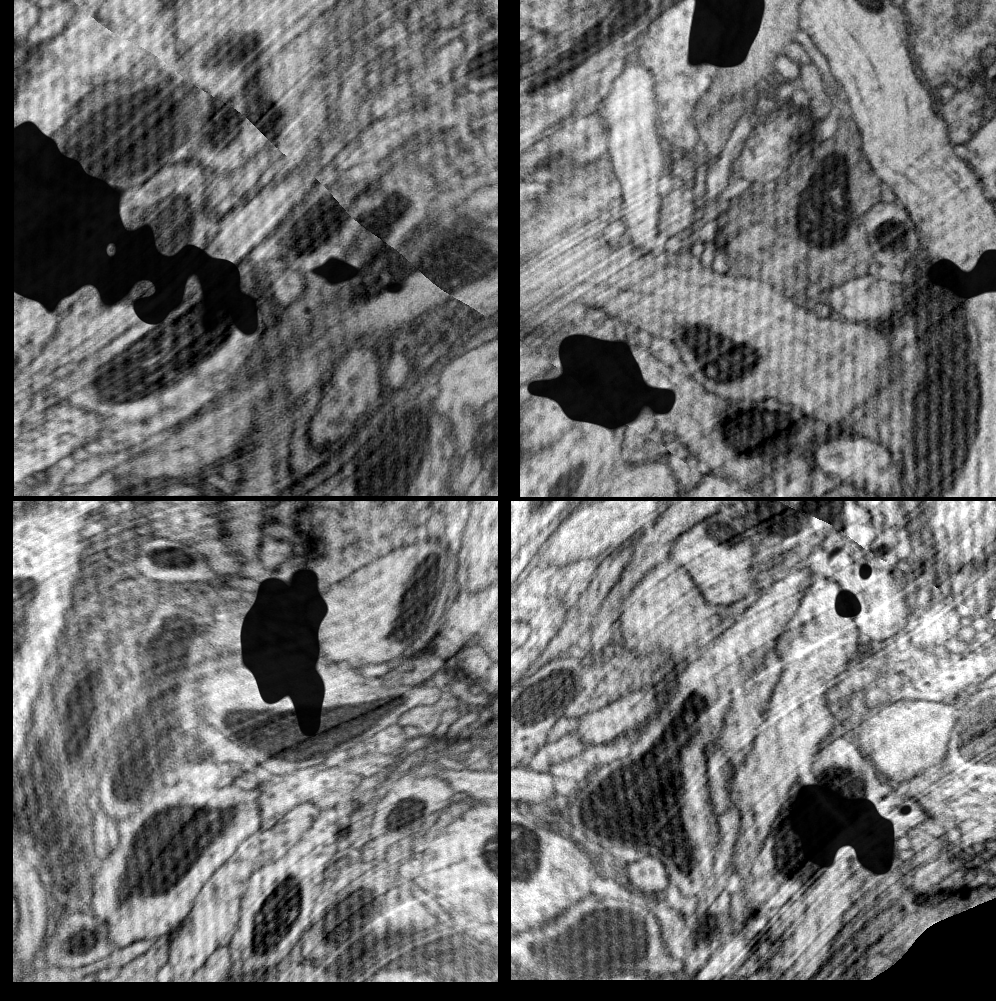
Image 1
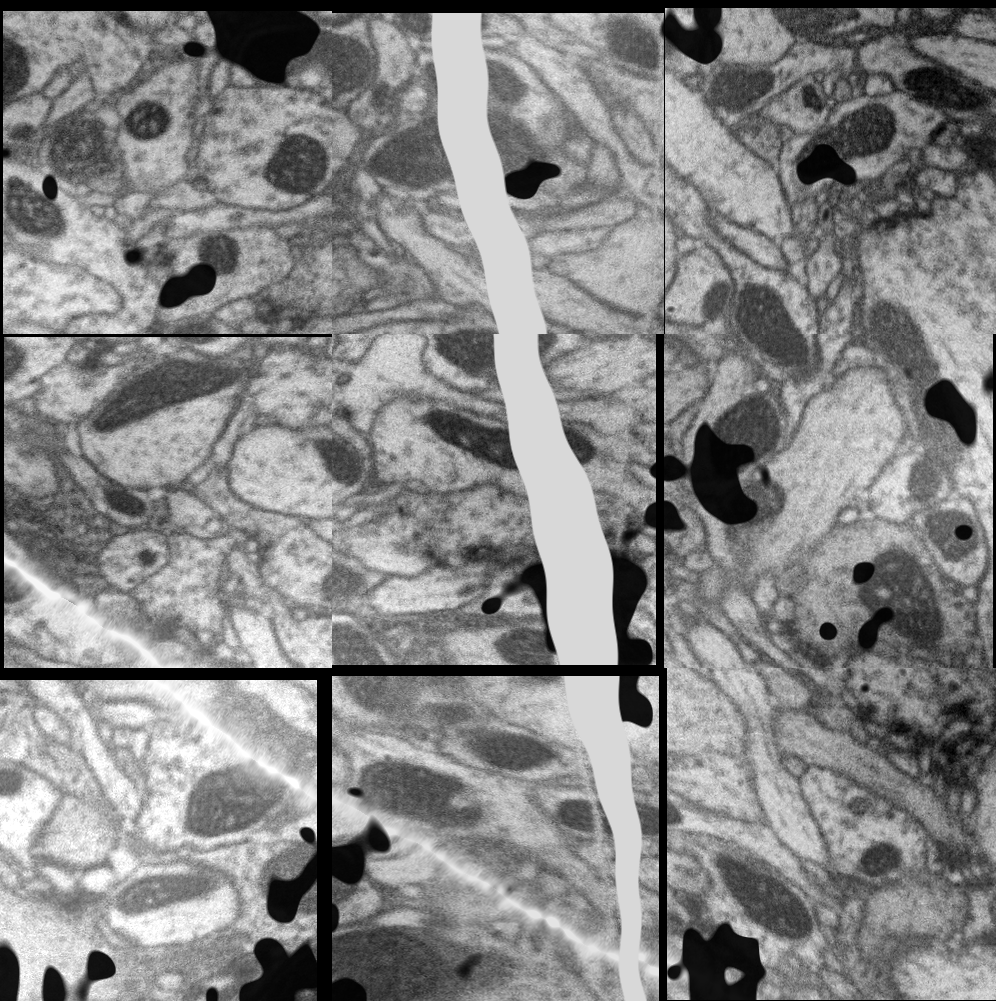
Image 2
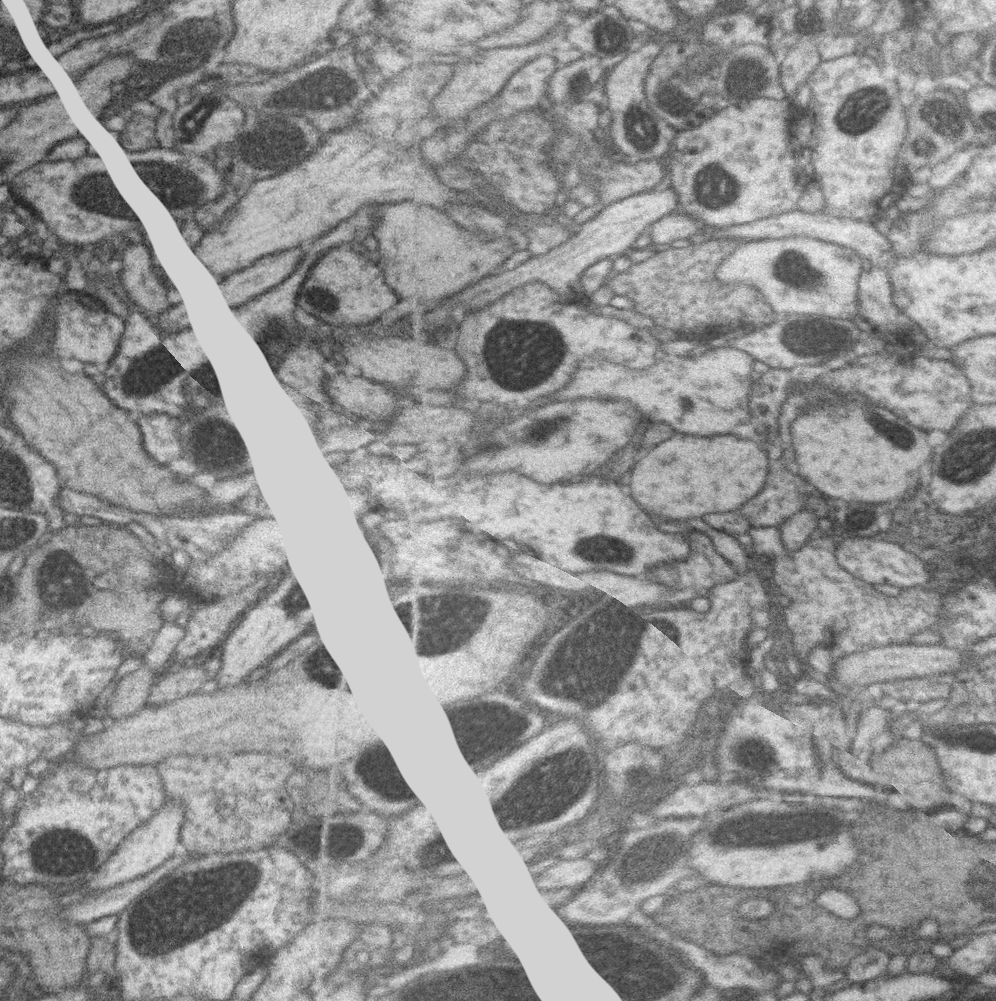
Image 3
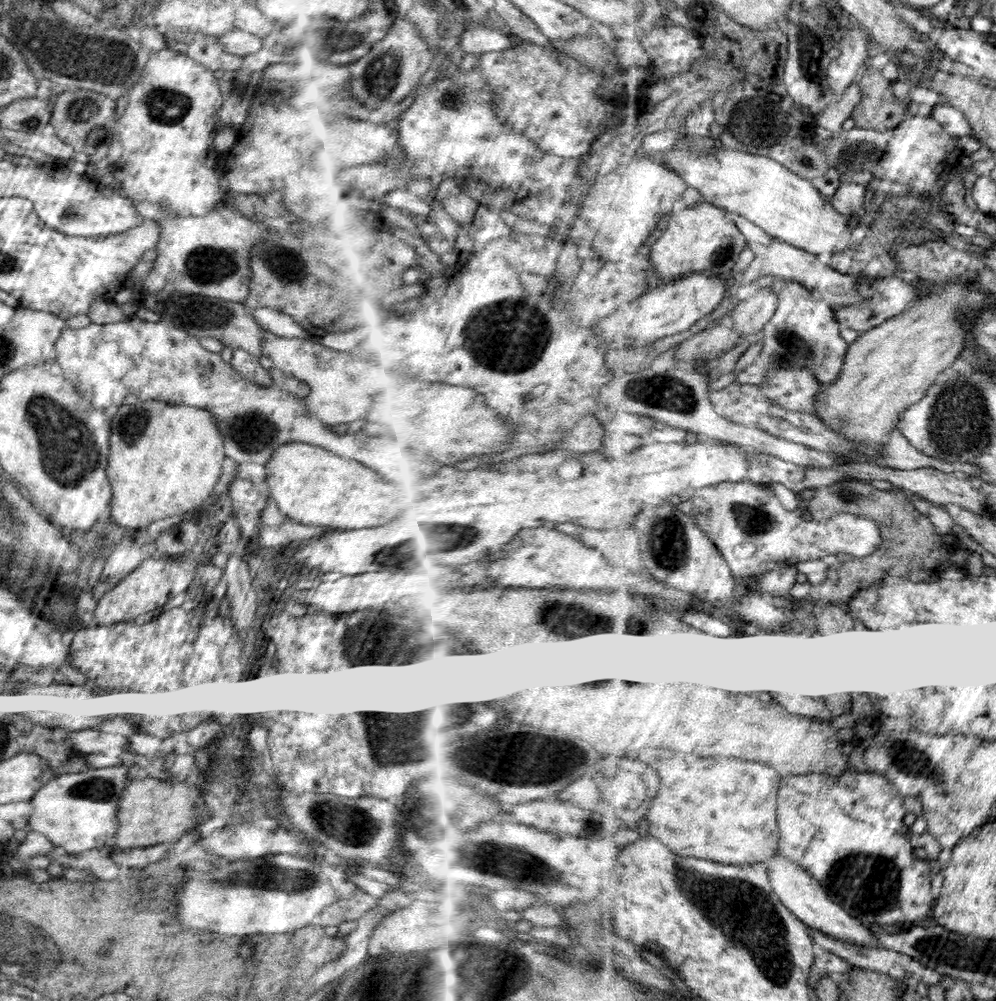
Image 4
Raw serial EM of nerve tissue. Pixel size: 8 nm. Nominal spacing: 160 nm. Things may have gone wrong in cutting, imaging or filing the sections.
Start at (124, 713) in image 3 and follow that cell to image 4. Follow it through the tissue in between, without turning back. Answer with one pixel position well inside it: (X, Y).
(836, 624)

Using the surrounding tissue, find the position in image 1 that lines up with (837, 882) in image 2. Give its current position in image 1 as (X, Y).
(647, 7)

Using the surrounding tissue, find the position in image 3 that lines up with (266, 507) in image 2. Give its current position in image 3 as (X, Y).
(736, 505)

